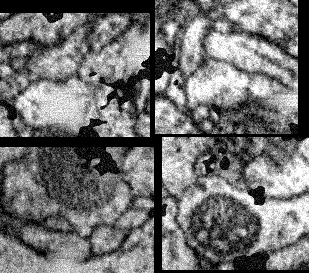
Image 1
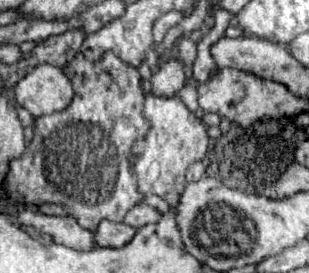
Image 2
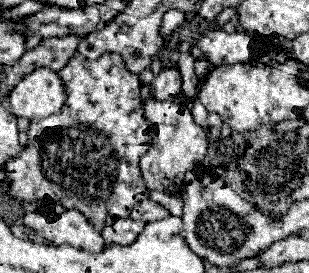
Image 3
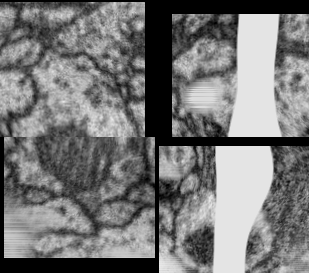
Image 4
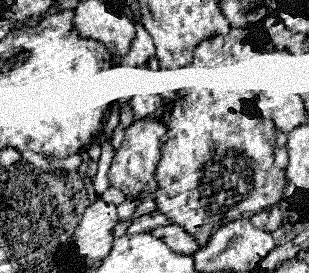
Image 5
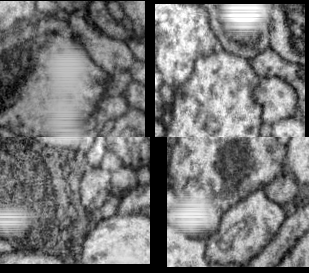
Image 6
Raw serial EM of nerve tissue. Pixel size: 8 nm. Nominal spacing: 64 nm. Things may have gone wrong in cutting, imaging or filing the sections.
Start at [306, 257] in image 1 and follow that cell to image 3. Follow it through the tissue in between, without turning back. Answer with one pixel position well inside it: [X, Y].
[291, 249]

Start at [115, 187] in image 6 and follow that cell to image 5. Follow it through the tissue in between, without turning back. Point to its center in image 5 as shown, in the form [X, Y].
[125, 208]

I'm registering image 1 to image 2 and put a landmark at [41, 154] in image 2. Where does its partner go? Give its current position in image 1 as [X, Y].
[39, 159]

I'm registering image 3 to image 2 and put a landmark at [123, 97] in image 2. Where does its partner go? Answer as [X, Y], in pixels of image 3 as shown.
[123, 96]

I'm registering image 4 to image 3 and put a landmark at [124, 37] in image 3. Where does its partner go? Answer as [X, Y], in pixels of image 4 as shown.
[95, 41]

